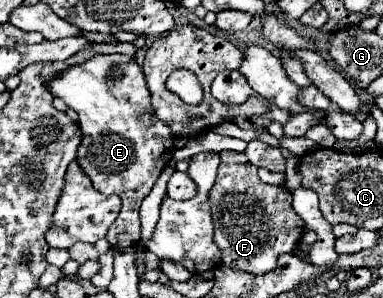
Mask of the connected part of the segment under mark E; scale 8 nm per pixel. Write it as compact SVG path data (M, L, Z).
M97 54L83 64L65 68L61 74L49 78L45 86L79 116L77 124L83 136L77 162L91 178L93 188L103 194L117 194L123 202L121 214L107 232L109 244L113 248L137 244L139 206L151 192L161 170L173 160L175 136L171 128L153 114L151 94L135 56Z

